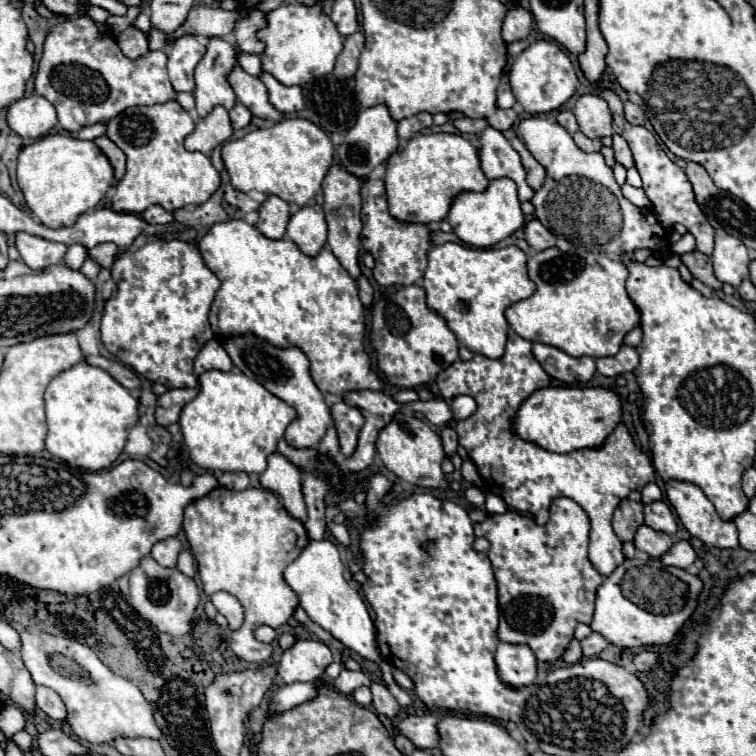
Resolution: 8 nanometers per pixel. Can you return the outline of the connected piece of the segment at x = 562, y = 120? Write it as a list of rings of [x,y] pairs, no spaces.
[[[560,111],[556,121],[568,131],[568,133],[576,133],[578,131],[578,123],[576,123],[576,117],[572,111]]]

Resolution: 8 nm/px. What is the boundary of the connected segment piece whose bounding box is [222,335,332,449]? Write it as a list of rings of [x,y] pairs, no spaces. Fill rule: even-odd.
[[[242,335],[242,337],[230,337],[224,343],[226,353],[230,355],[232,363],[246,375],[258,381],[266,391],[270,391],[274,397],[286,401],[290,407],[296,409],[296,419],[288,425],[284,439],[290,447],[296,449],[308,449],[320,443],[320,439],[326,435],[326,429],[332,425],[332,415],[328,405],[324,403],[324,395],[314,385],[310,377],[310,363],[308,357],[298,347],[278,349],[254,335]]]

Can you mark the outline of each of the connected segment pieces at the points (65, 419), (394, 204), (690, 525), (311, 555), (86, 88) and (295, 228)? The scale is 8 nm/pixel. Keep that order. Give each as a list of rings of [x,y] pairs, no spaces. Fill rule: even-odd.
[[[78,363],[56,375],[46,393],[46,451],[72,467],[108,469],[124,449],[128,431],[138,423],[138,399],[106,371]]]
[[[428,133],[414,135],[404,151],[394,153],[386,161],[386,197],[390,215],[408,223],[438,223],[448,215],[452,199],[462,191],[484,191],[488,185],[480,169],[478,149],[460,135]]]
[[[670,481],[670,483],[666,483],[666,493],[668,493],[668,499],[670,499],[672,507],[676,509],[680,521],[690,531],[690,535],[698,537],[708,547],[716,547],[716,549],[736,549],[738,547],[736,525],[732,521],[722,521],[714,509],[714,505],[706,499],[706,495],[696,485],[684,483],[684,481]]]
[[[326,539],[322,541],[310,541],[306,549],[300,553],[296,561],[288,565],[284,571],[286,583],[296,591],[300,599],[300,607],[308,613],[308,617],[320,625],[324,631],[328,631],[334,639],[338,639],[344,647],[356,651],[368,661],[380,663],[382,657],[378,653],[376,645],[376,629],[368,615],[368,609],[360,597],[360,593],[348,585],[344,579],[346,567],[340,559],[338,547]]]
[[[88,15],[78,19],[68,19],[66,23],[54,25],[44,41],[44,53],[36,71],[34,91],[46,97],[58,113],[58,123],[70,131],[78,133],[86,125],[94,125],[100,121],[108,121],[134,105],[156,105],[176,99],[176,91],[172,89],[166,73],[166,53],[164,51],[148,51],[144,57],[128,59],[120,47],[114,43],[114,37],[108,35],[96,21]]]
[[[312,203],[290,217],[286,237],[294,241],[304,255],[316,257],[326,243],[326,231],[324,211],[320,205]]]

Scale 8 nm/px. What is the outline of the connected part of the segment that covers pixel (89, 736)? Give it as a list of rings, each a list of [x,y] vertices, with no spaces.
[[[20,631],[20,655],[26,669],[32,675],[34,685],[46,685],[54,689],[68,709],[68,725],[72,731],[90,743],[112,743],[114,737],[150,737],[160,739],[150,703],[142,691],[128,679],[112,673],[94,653],[94,649],[76,643],[70,637],[58,637],[50,633]]]

